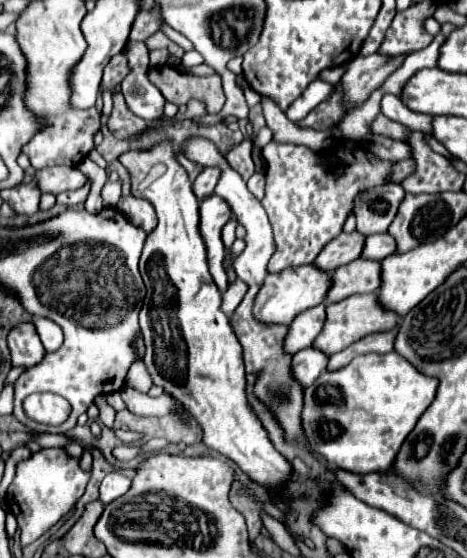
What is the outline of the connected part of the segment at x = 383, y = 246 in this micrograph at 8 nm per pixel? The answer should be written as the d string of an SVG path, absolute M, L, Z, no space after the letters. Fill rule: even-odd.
M384 232L384 234L366 236L360 256L366 260L384 260L392 252L394 252L394 238L390 238L390 234Z

